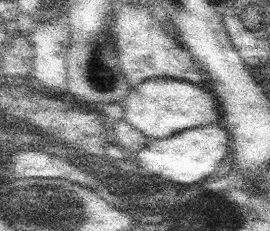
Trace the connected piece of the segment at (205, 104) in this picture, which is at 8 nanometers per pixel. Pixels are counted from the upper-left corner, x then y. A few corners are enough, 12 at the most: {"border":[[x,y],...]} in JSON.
{"border":[[152,78],[124,100],[149,140],[221,120],[215,92]]}

